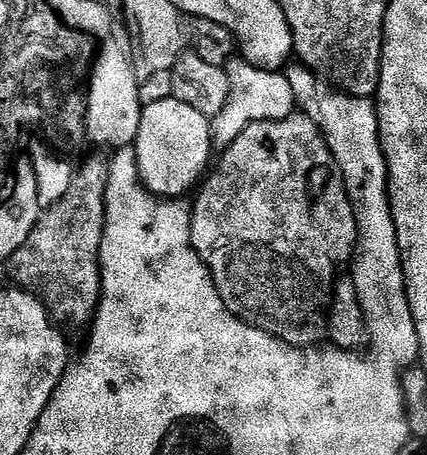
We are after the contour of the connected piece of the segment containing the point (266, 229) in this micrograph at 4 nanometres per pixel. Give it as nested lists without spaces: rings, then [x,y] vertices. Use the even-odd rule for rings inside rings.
[[[301,112],[291,113],[290,117],[271,122],[257,122],[240,132],[232,144],[221,151],[222,159],[209,171],[208,177],[201,183],[197,191],[198,199],[190,210],[190,243],[192,248],[204,260],[204,264],[210,270],[210,275],[214,281],[216,292],[220,300],[237,318],[246,323],[247,327],[262,330],[265,334],[270,334],[273,338],[278,338],[282,342],[287,342],[289,346],[300,346],[303,348],[314,348],[318,342],[327,337],[330,328],[330,308],[334,300],[334,283],[339,281],[340,273],[338,269],[342,265],[349,263],[355,257],[355,246],[357,244],[357,224],[351,218],[349,207],[347,206],[350,197],[344,184],[344,176],[341,175],[340,168],[329,150],[328,144],[322,135],[321,128],[317,127],[312,120],[306,118]],[[316,170],[326,170],[324,176],[326,182],[320,190],[312,188],[312,174]]]

